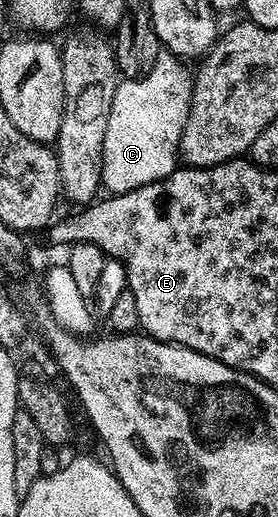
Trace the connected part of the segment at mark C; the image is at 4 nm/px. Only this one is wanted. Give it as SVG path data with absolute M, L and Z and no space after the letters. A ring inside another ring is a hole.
M163 49L148 75L118 82L103 137L101 181L108 194L134 191L165 179L178 168L182 131L192 103L192 80L184 67L182 60Z

